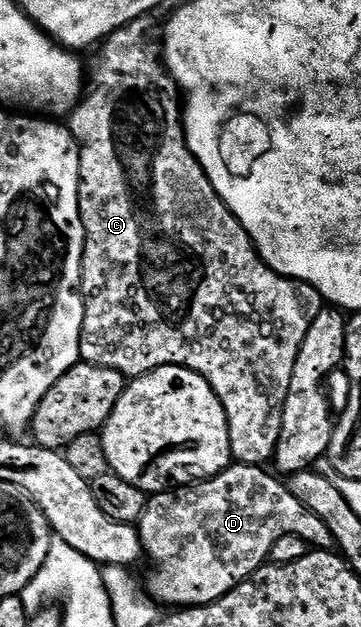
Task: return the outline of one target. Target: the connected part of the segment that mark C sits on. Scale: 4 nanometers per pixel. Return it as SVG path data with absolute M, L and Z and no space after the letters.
M148 17L136 19L103 40L99 48L101 59L90 67L90 74L86 79L87 94L81 98L80 104L70 116L70 130L80 147L80 216L84 226L84 256L80 278L80 289L84 293L84 320L80 358L90 365L114 369L126 377L147 375L149 371L159 367L185 367L198 373L207 381L210 389L214 389L218 401L222 401L222 409L226 409L233 460L259 467L267 464L267 459L269 462L276 454L278 433L282 433L282 409L286 405L286 393L290 393L294 361L298 361L298 349L302 349L306 329L314 325L314 317L318 317L325 301L318 289L310 284L286 279L266 266L244 226L238 222L234 213L230 213L222 197L218 197L214 185L210 185L210 177L206 177L202 165L196 160L194 153L190 153L184 136L184 116L182 103L177 95L176 80L168 73L157 32L156 35L152 32L150 20Z

